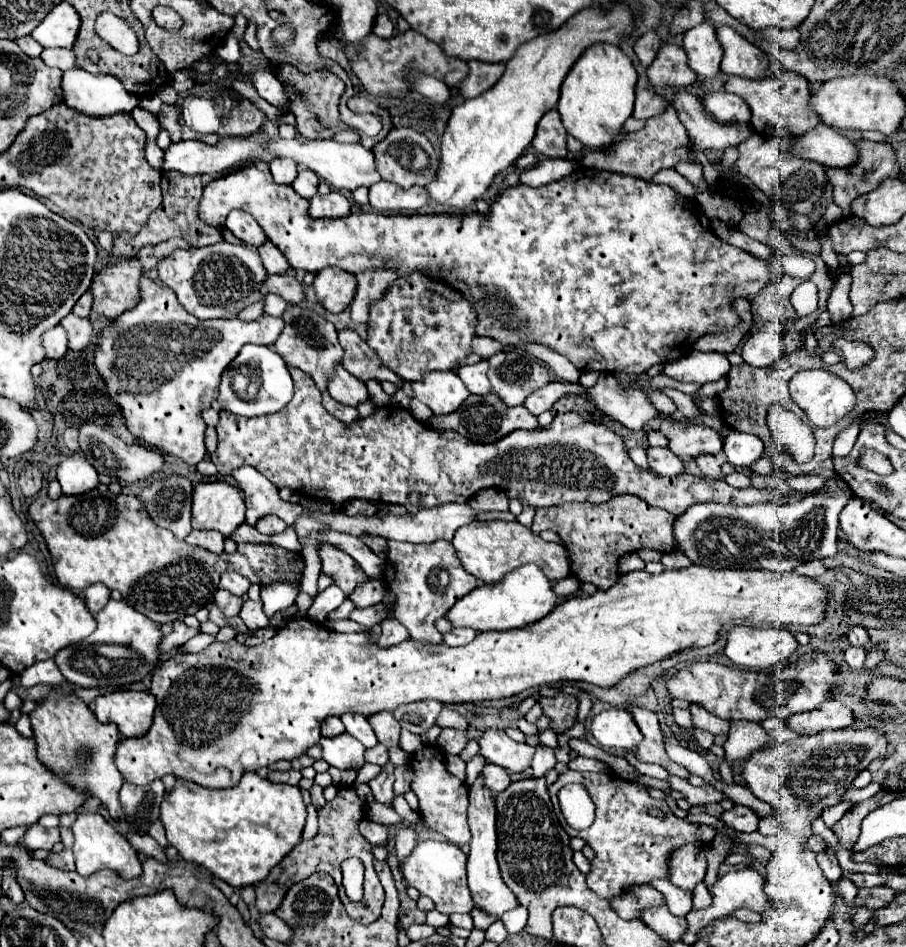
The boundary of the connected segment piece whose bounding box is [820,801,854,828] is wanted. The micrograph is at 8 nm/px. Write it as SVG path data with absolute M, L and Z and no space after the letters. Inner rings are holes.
M844 801L837 805L827 807L821 812L820 817L831 828L853 805L854 803L851 801Z

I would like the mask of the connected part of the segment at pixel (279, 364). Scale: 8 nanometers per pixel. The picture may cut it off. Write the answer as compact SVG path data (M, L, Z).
M245 345L227 365L219 385L219 403L225 411L241 417L263 417L281 411L293 397L293 379L287 363L269 347Z

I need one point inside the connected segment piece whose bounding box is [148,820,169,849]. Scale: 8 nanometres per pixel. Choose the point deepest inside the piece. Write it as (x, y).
(156, 831)

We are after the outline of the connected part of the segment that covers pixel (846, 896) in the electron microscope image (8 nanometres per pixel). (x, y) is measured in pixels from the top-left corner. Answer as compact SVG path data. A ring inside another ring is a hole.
M841 879L839 881L839 887L837 887L837 893L839 893L839 897L847 903L847 907L851 909L851 911L857 911L857 907L853 905L855 903L855 897L857 897L857 887L849 881L849 879Z

